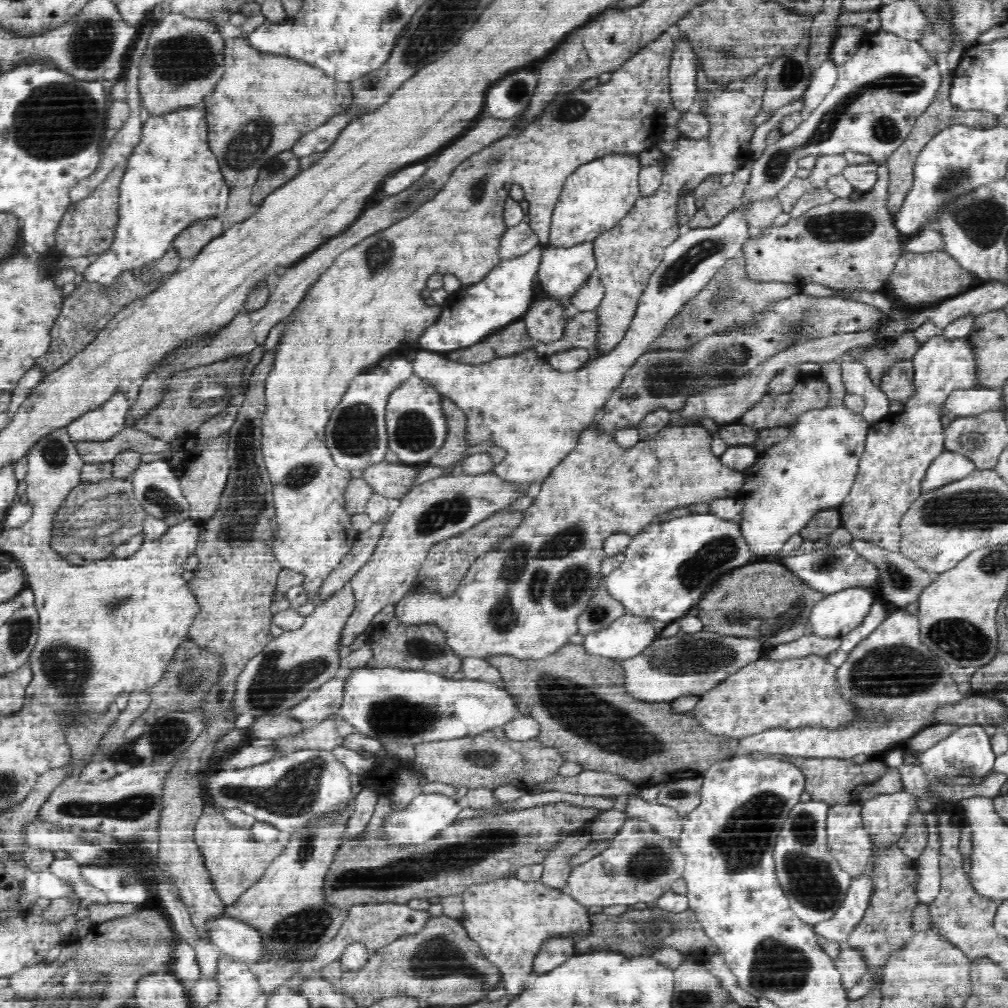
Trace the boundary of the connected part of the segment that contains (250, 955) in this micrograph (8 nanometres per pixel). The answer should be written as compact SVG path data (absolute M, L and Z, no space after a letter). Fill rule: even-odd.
M227 914L222 919L210 920L208 931L210 943L226 958L256 964L266 956L260 933L249 924L239 922Z

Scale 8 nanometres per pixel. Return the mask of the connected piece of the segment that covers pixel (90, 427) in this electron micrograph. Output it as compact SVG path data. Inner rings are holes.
M118 387L102 406L84 412L67 427L70 441L75 445L85 441L110 441L122 431L126 415L133 402L126 399L126 391Z

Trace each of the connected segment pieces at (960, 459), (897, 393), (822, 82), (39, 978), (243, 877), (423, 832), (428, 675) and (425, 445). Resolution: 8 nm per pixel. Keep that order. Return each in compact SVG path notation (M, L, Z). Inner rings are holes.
M946 449L928 468L927 476L922 481L922 492L930 492L945 484L961 480L976 470L976 465L968 461L968 458Z
M911 358L900 361L882 375L879 388L888 396L890 408L903 409L913 396L913 362Z
M832 61L824 62L814 72L808 88L805 89L804 96L800 99L805 104L802 114L807 115L815 110L823 101L823 98L831 91L834 84L836 84L837 77L837 66Z
M40 962L36 966L26 966L9 977L10 991L16 996L36 996L40 992L40 986L48 981L48 976L56 974L56 962L46 964Z
M204 811L196 823L193 836L226 907L232 905L246 889L260 881L264 870L276 856L280 856L285 847L280 842L258 842L251 829L231 824L222 812Z
M420 794L416 796L406 808L404 812L394 812L388 816L386 824L384 824L385 842L393 844L393 846L412 846L422 844L424 841L436 836L440 830L444 830L446 826L454 824L458 821L458 814L463 809L463 805L456 803L451 797L442 794Z
M388 666L352 668L352 672L345 680L343 702L339 712L348 724L368 738L378 740L382 744L403 744L413 747L420 741L454 740L476 736L486 729L502 727L514 716L520 716L518 697L507 690L504 692L500 684L468 679L456 681L433 672Z
M413 373L400 384L387 402L386 425L389 448L397 454L401 463L414 465L430 462L433 456L444 446L449 435L449 422L445 416L443 396L436 388L432 388L423 377Z

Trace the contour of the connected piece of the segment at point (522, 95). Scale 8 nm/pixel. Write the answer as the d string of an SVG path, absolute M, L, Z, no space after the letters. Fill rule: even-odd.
M522 70L508 74L486 94L486 112L490 118L506 120L517 113L526 112L537 87L538 74Z

